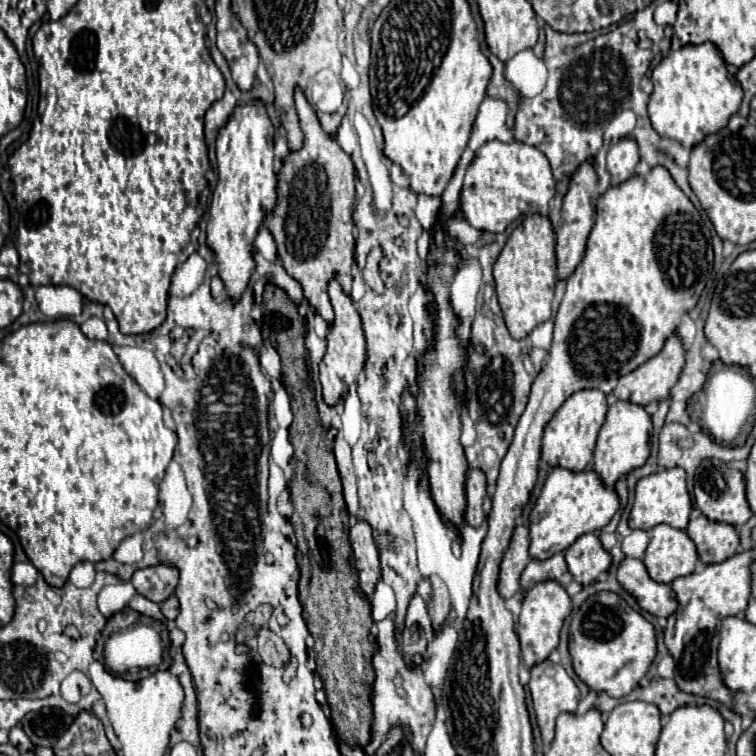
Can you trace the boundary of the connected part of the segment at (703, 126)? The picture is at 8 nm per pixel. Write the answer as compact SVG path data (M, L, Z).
M711 43L685 45L677 51L669 51L669 55L653 69L651 79L655 85L651 99L649 99L649 117L651 117L653 129L661 137L681 143L687 151L691 151L695 145L699 145L707 135L721 131L727 125L729 117L739 113L741 101L743 101L741 85L737 83L737 79L733 75L727 73L727 65L723 63L723 59L719 59L719 51L715 51L715 47Z

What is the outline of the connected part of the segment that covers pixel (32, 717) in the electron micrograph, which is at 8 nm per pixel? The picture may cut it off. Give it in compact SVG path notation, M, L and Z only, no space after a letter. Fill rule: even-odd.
M41 709L37 713L25 715L21 721L23 731L29 735L33 745L43 745L43 747L53 747L55 739L67 731L71 725L71 715L67 715L61 709Z

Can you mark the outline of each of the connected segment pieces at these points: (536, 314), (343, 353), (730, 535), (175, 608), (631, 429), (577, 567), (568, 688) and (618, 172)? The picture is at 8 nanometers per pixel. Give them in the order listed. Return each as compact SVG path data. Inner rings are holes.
M529 213L525 221L509 235L503 251L493 265L495 289L507 329L513 339L527 337L539 323L551 317L555 289L555 233L549 217Z
M331 279L329 281L329 297L331 297L331 305L335 309L335 321L329 327L329 335L327 335L327 353L319 363L319 379L323 385L323 399L325 403L337 403L339 397L343 395L345 387L353 385L357 375L363 371L365 365L365 335L363 335L363 325L361 325L361 317L355 309L355 303L351 301L351 297L347 293L343 293L341 285Z
M703 515L689 521L687 535L695 543L699 559L705 565L727 561L737 553L739 547L739 537L733 527L727 527L725 523L711 523Z
M171 595L171 597L169 597L167 601L163 601L159 607L161 607L161 613L163 613L167 619L175 619L177 613L179 613L179 601L177 601L175 595Z
M617 401L613 407L609 407L591 461L591 469L599 475L603 485L613 487L619 477L625 477L627 473L645 465L649 457L649 435L651 435L651 417L645 413L643 407L627 401Z
M595 533L581 535L567 551L565 561L569 567L569 573L573 575L573 581L579 585L591 585L597 581L597 577L609 569L611 555L601 547L601 541Z
M543 661L531 669L529 691L543 743L549 745L555 733L555 719L561 713L575 713L579 689L561 665Z
M621 139L607 153L607 171L611 175L611 185L619 185L635 175L639 163L637 143L633 139Z

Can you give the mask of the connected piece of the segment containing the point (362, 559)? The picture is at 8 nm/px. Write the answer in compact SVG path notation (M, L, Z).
M357 521L349 529L349 541L355 557L355 567L359 571L359 587L367 597L371 597L375 591L375 583L381 577L379 553L373 541L371 525L367 521Z

